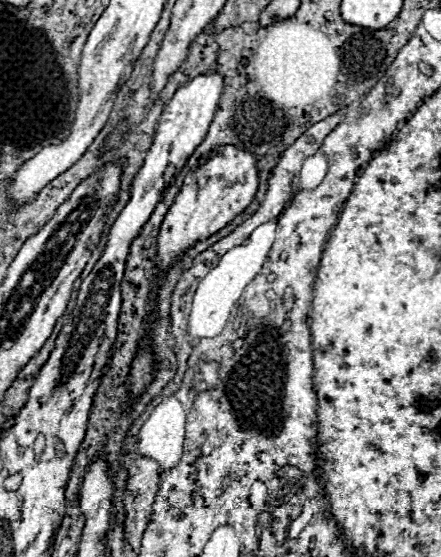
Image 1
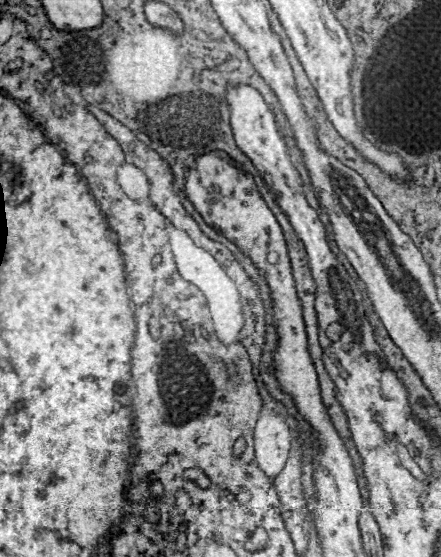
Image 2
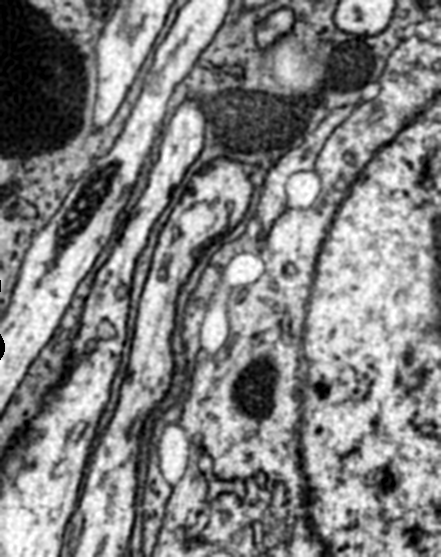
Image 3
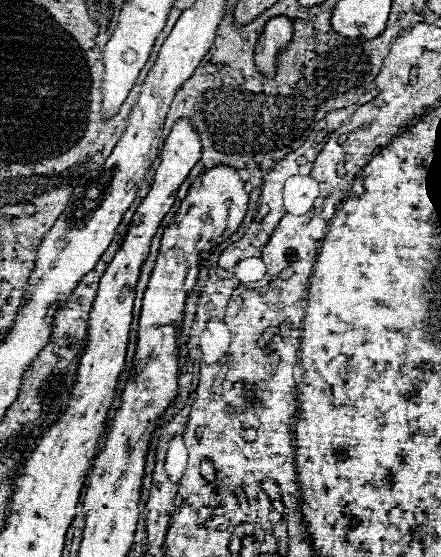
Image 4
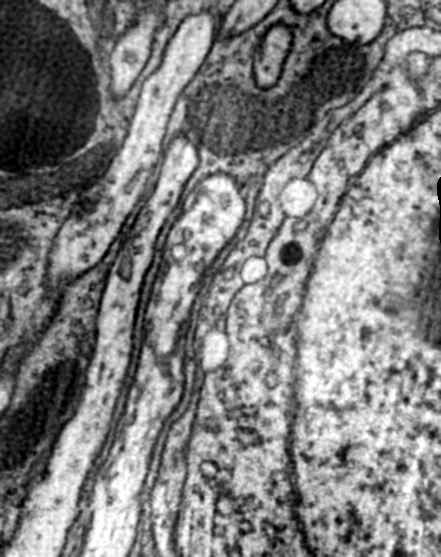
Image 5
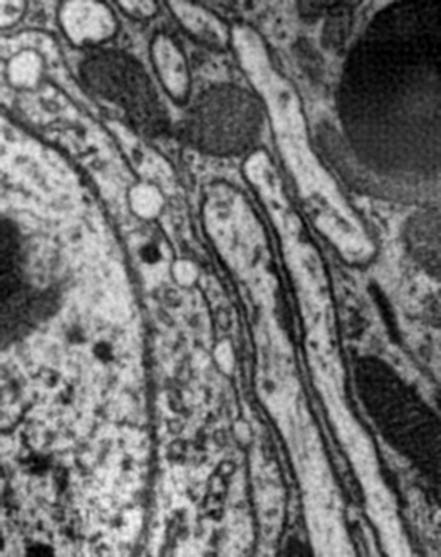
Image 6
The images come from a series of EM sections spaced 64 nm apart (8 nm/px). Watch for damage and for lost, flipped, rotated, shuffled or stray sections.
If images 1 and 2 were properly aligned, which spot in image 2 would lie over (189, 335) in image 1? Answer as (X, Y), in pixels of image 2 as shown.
(251, 335)

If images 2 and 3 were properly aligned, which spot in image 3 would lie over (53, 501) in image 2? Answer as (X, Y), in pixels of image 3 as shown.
(387, 501)

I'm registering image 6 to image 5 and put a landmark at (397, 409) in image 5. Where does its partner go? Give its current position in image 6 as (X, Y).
(43, 409)

